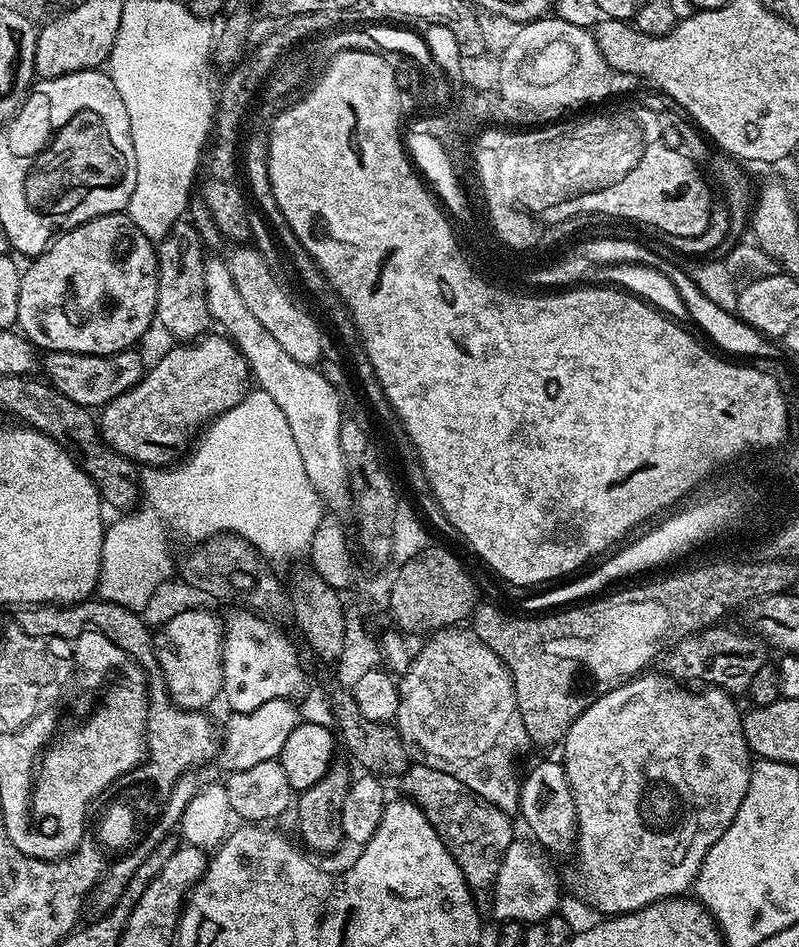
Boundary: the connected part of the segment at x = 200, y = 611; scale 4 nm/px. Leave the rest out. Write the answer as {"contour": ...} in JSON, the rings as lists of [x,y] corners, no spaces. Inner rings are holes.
{"contour":[[[184,608],[176,612],[155,633],[158,666],[166,678],[172,701],[191,712],[207,709],[224,691],[222,682],[222,646],[224,620],[208,608]]]}

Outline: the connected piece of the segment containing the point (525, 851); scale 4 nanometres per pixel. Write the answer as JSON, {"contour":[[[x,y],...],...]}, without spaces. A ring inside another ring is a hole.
{"contour":[[[516,838],[501,857],[501,868],[492,890],[491,915],[497,916],[497,921],[518,920],[527,926],[559,909],[556,907],[560,904],[560,884],[551,866],[543,860],[545,857],[535,847],[532,848],[528,848],[522,838]]]}

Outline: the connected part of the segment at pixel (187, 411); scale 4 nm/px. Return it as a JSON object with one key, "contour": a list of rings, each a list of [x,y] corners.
{"contour":[[[205,334],[199,340],[177,343],[177,348],[170,349],[153,368],[151,365],[129,392],[105,404],[98,416],[98,427],[104,443],[137,465],[150,468],[171,466],[181,459],[182,453],[201,429],[226,410],[238,406],[238,402],[248,396],[253,383],[248,363],[227,336],[212,335]]]}

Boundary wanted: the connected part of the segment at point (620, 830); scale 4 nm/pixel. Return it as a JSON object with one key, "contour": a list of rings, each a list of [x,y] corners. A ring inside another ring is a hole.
{"contour":[[[667,674],[648,675],[637,675],[635,678],[627,680],[621,688],[615,688],[602,694],[602,698],[594,701],[570,725],[562,741],[564,772],[568,775],[568,781],[572,787],[572,797],[576,803],[574,860],[580,863],[580,876],[584,879],[580,892],[584,895],[585,902],[590,907],[604,912],[600,914],[605,917],[636,912],[640,908],[645,908],[647,904],[687,893],[687,888],[689,891],[695,885],[696,875],[710,846],[714,846],[714,842],[718,842],[718,838],[722,838],[726,826],[730,826],[730,822],[734,822],[734,814],[738,814],[738,806],[742,806],[742,798],[746,798],[746,790],[752,773],[748,743],[744,737],[742,712],[741,709],[736,709],[736,704],[732,701],[735,699],[729,693],[711,686],[705,687],[703,690],[693,690],[691,687],[673,680]]]}

